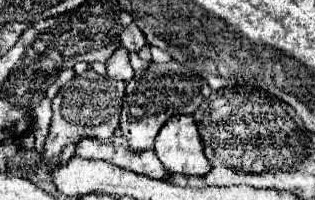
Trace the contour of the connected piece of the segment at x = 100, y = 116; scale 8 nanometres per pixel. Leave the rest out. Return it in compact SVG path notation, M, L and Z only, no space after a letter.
M93 69L85 71L83 75L75 75L67 85L59 89L53 99L53 119L51 129L45 141L43 159L55 159L61 155L63 147L69 143L77 143L83 137L93 139L109 139L119 127L119 113L123 109L125 97L125 83L123 81L109 81L107 77L95 73Z

